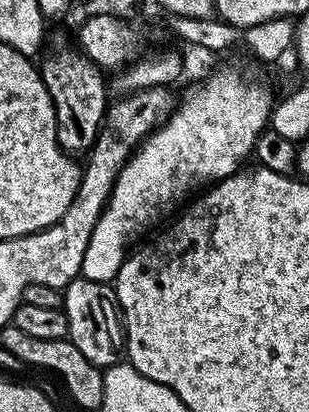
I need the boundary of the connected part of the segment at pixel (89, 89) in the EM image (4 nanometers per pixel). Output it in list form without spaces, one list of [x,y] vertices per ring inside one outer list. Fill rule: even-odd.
[[[78,47],[59,48],[44,64],[41,64],[43,81],[49,90],[49,98],[55,111],[55,133],[64,152],[79,158],[91,151],[103,117],[107,115],[107,84],[103,81],[104,69],[98,68]],[[80,155],[80,156],[79,156]]]

